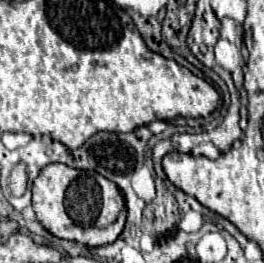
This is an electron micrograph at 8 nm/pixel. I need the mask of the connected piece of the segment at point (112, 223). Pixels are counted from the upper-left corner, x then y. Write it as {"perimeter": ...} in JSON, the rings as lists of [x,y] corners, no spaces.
{"perimeter":[[[48,164],[32,186],[32,204],[40,224],[54,236],[86,246],[106,246],[114,242],[126,222],[124,196],[118,186],[98,172],[74,170],[64,164]]]}

